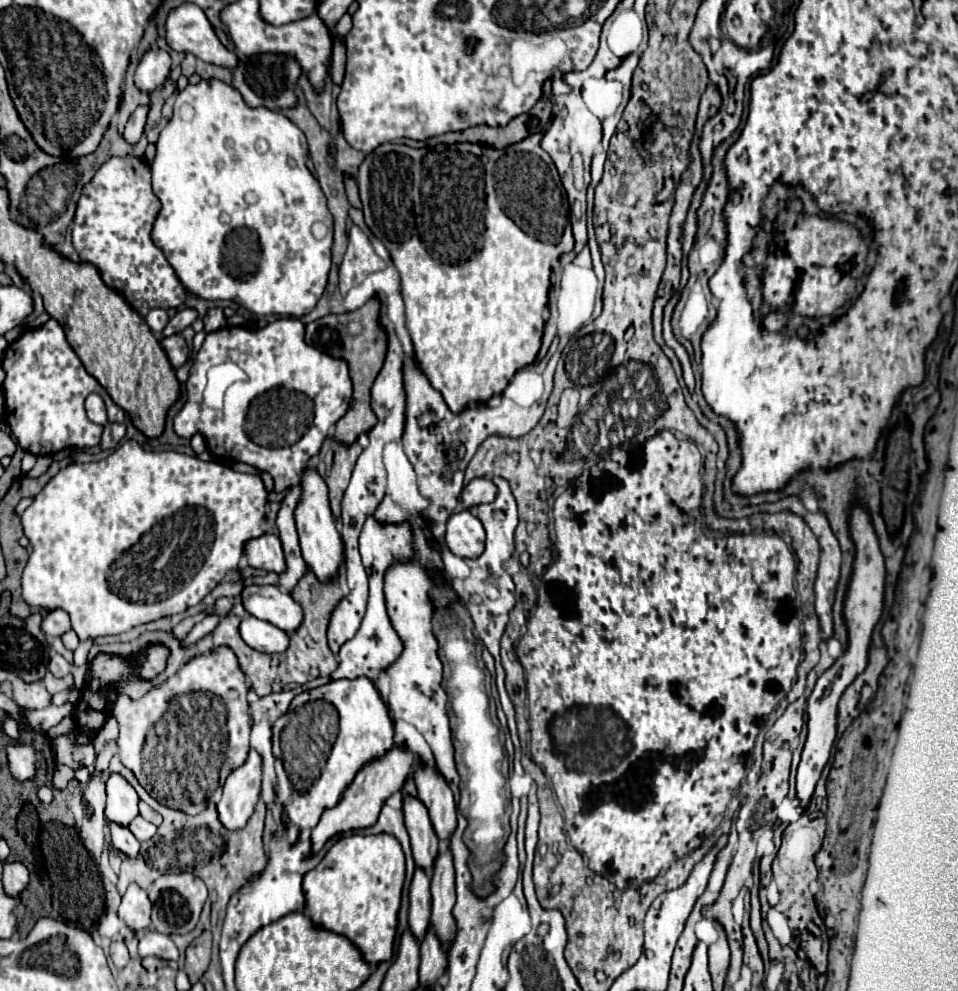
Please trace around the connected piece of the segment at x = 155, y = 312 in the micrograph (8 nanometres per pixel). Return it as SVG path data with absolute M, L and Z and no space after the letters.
M152 309L148 315L146 315L146 323L148 327L154 331L154 333L162 333L162 329L166 327L168 323L168 315L164 309Z

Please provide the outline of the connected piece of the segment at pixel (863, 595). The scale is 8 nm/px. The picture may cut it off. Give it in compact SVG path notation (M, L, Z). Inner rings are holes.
M856 505L850 513L850 535L856 543L856 559L854 559L852 579L850 579L848 595L846 595L846 603L844 603L844 617L846 617L850 641L848 641L848 649L844 651L844 655L840 659L836 659L834 665L828 671L824 671L824 675L820 675L820 679L818 679L818 683L810 695L810 701L808 701L808 739L806 739L802 759L798 765L798 773L796 773L796 799L798 799L798 805L802 809L806 809L810 805L816 781L820 779L820 773L822 773L824 765L828 763L830 749L832 749L832 743L836 739L836 707L838 707L838 701L840 701L844 689L854 681L854 677L864 671L866 661L868 661L870 635L872 635L874 625L880 619L880 613L882 613L884 577L886 577L884 557L880 553L878 539L876 539L876 533L872 529L870 515L862 505Z

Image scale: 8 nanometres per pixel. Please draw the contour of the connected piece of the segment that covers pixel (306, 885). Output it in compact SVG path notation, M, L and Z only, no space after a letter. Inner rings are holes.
M390 833L342 837L328 849L324 859L304 875L302 891L308 917L314 925L350 939L366 963L378 965L380 961L390 961L404 879L404 853L396 837Z

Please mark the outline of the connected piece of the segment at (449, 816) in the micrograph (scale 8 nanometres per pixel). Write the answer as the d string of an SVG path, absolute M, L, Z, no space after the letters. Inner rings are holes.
M416 769L412 781L416 781L418 799L426 805L438 839L446 843L456 829L456 801L450 785L438 769Z

